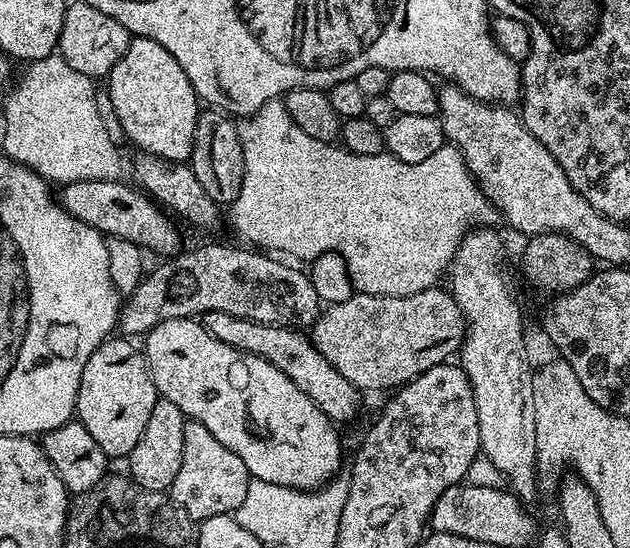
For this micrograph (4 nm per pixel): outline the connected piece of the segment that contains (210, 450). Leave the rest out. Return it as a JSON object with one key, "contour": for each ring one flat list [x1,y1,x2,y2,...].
{"contour":[[186,420,184,423,184,459,180,459,180,472,176,474,176,479,168,491,169,500,184,510,194,523,201,523,209,517,225,513,234,515,248,492,250,480,250,472,248,467,244,467,244,459,240,459,240,455,232,455,232,451,228,451,228,447,224,447,224,443,220,443,220,439,216,439,216,435,212,435,212,431,204,427,204,423]]}

